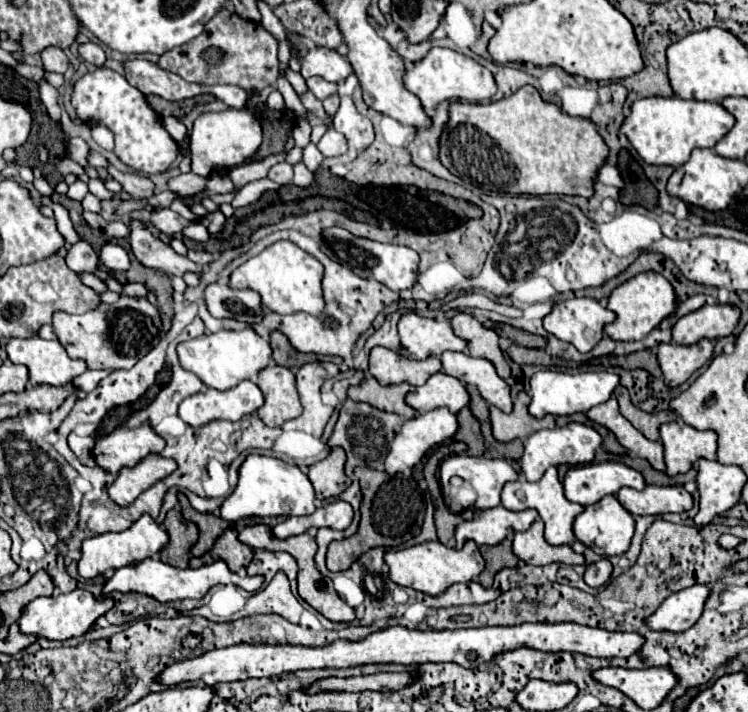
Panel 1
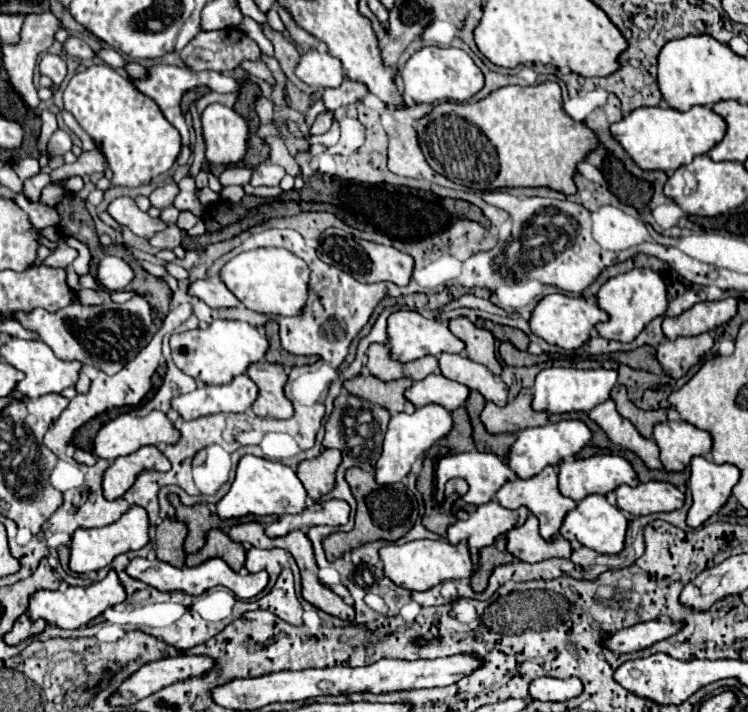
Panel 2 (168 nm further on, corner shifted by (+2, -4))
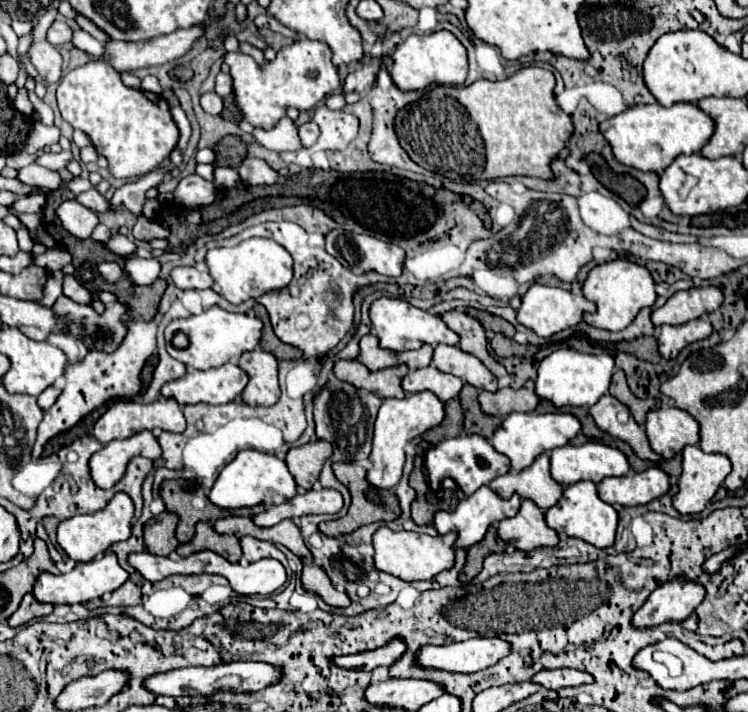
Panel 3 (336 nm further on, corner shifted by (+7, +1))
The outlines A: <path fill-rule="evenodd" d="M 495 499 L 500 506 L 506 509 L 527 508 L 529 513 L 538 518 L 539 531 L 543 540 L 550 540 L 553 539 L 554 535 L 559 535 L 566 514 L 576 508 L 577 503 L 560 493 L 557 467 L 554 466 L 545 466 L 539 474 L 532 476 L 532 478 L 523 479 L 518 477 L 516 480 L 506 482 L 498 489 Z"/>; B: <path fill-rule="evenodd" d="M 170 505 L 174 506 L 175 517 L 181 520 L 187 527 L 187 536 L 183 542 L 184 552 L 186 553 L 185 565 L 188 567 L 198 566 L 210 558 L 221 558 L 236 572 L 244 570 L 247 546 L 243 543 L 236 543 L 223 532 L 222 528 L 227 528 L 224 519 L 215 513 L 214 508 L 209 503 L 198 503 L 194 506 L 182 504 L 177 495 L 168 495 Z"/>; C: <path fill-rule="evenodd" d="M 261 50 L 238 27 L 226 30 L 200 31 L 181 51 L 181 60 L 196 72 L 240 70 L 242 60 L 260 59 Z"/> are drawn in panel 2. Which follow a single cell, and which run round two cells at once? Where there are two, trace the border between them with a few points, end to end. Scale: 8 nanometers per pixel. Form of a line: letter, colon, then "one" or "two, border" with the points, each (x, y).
A: one
B: two, border (221, 529), (210, 529), (205, 534), (205, 542), (202, 547), (186, 555)
C: one

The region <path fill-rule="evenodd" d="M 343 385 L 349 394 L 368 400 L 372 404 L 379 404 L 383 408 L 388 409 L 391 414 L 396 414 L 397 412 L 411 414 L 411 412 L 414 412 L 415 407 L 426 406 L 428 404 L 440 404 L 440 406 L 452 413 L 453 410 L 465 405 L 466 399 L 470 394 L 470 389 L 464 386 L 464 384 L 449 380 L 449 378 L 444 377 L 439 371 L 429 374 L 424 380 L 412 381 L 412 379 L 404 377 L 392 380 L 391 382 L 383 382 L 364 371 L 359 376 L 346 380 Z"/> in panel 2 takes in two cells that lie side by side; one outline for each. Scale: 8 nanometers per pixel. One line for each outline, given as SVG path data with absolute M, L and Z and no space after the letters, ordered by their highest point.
M364 371L359 376L346 380L343 387L349 394L368 400L372 404L379 404L388 409L391 414L397 412L411 414L415 407L406 399L405 390L410 388L412 384L412 379L406 377L391 382L383 382Z
M439 371L429 374L424 380L413 381L410 388L405 390L406 399L414 407L440 404L450 413L463 407L469 394L468 387L454 382L454 380L449 380Z

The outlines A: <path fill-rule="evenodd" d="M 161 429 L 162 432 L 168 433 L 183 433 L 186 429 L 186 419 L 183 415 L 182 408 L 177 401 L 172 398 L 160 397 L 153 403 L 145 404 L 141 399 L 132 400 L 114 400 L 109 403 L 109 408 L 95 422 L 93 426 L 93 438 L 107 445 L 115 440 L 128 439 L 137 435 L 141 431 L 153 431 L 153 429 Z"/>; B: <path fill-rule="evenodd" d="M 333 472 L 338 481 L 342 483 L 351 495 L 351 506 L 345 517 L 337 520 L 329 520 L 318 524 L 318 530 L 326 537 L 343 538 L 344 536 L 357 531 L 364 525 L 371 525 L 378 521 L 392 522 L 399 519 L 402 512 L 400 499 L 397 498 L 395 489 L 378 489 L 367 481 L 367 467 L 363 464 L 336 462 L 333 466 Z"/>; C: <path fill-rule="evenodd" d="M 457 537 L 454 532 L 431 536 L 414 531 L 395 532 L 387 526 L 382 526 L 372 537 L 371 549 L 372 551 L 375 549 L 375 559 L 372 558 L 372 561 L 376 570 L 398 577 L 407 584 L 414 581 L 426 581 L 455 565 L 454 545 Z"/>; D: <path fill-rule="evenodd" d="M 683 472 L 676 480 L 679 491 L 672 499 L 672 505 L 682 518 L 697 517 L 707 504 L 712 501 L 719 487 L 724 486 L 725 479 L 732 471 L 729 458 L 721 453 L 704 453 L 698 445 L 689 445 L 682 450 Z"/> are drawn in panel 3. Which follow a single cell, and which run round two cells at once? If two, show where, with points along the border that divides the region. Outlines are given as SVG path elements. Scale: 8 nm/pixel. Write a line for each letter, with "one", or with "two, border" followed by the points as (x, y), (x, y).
A: one
B: one
C: one
D: one

